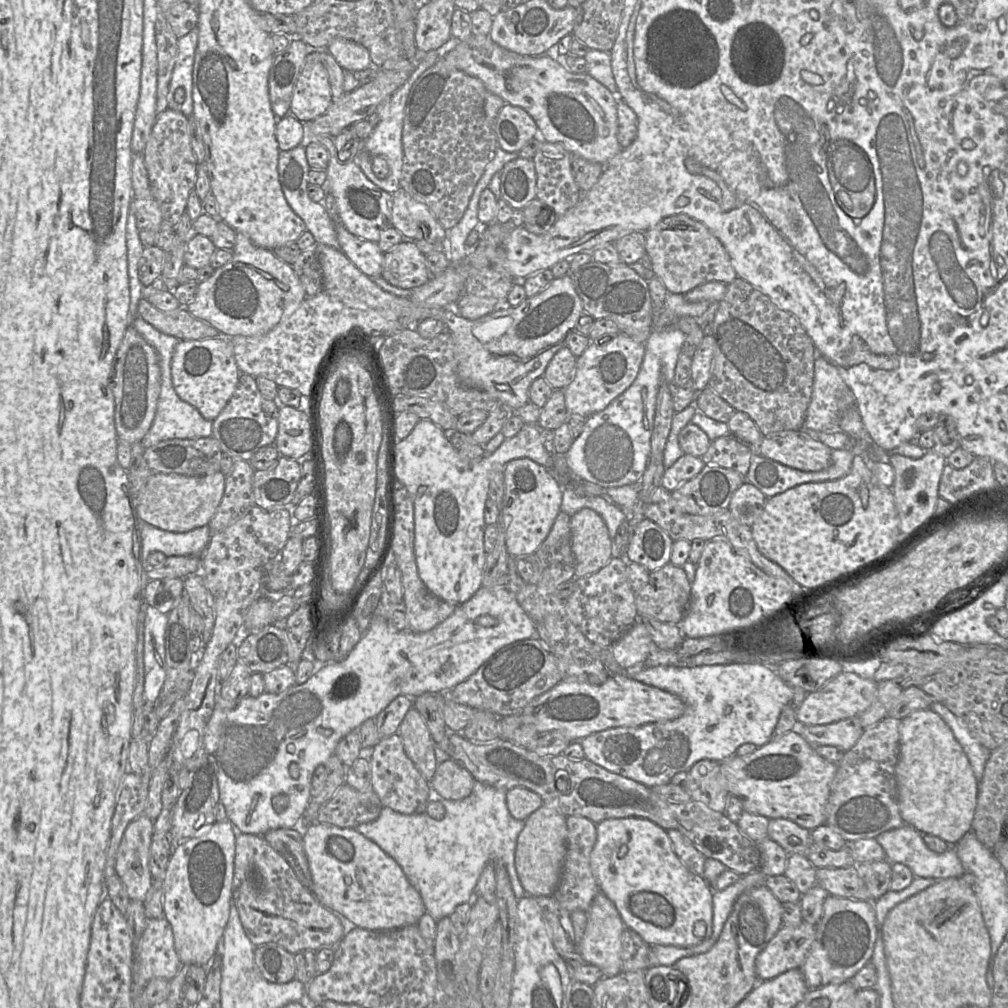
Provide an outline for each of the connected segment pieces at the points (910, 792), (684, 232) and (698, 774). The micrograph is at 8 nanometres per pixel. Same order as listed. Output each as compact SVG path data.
M921 709L899 724L900 755L896 765L897 799L905 824L955 845L971 830L978 781L961 745L945 721L931 709Z
M685 214L666 217L645 232L645 239L645 251L651 259L654 276L669 293L684 295L711 281L728 285L737 277L722 243L703 223Z
M702 759L689 770L684 786L691 800L700 801L709 808L724 812L728 799L728 786L722 772L722 762Z

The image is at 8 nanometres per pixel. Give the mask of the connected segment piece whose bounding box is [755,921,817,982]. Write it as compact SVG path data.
M805 921L797 926L782 925L756 958L758 982L773 979L790 969L800 968L815 940L816 926Z

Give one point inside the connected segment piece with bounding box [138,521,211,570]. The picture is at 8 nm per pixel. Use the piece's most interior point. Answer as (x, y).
(194, 543)

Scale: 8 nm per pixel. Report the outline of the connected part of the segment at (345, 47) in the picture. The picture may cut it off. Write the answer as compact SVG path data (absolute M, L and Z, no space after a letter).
M337 38L326 50L345 71L360 72L373 66L368 49L354 41Z

